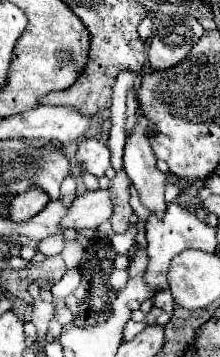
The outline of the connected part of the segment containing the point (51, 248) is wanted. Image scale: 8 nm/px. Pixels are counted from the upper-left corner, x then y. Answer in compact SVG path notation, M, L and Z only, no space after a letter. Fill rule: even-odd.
M58 233L58 235L54 235L54 237L46 237L46 239L38 245L38 251L44 253L46 257L50 257L50 255L58 255L58 253L62 251L62 247L64 247L64 239L62 239L62 233Z

